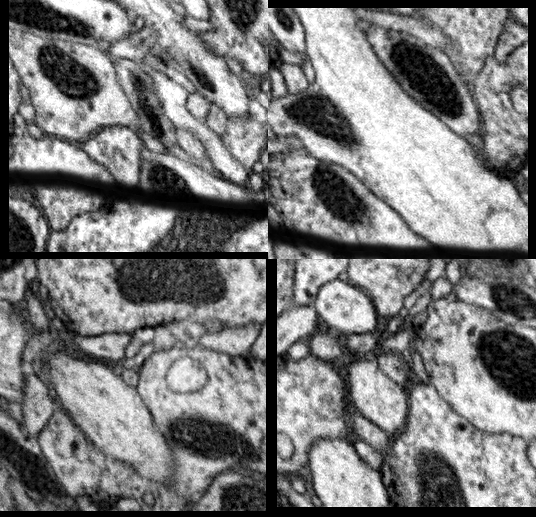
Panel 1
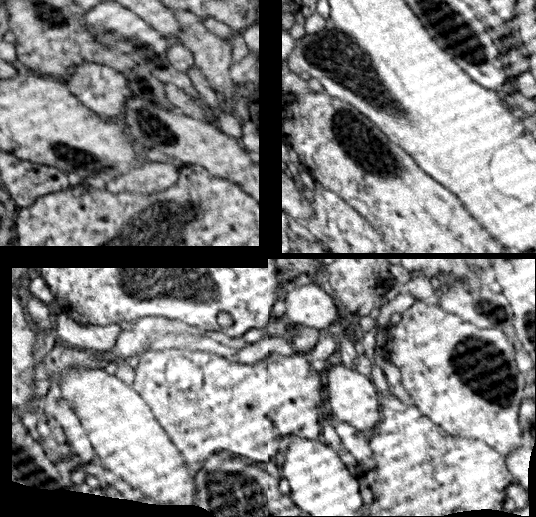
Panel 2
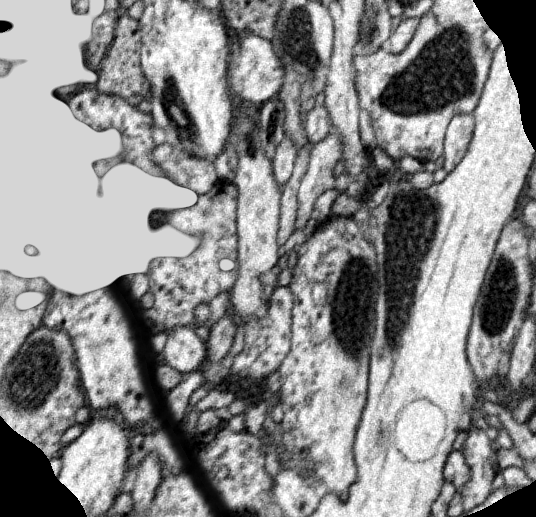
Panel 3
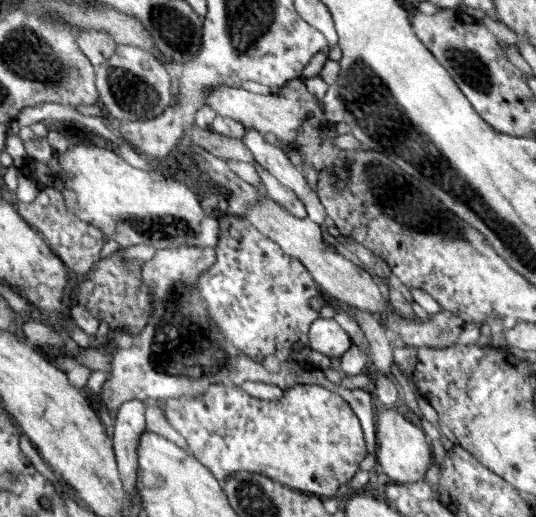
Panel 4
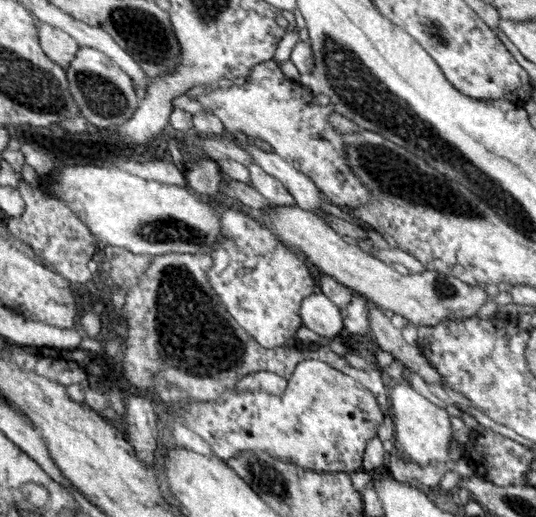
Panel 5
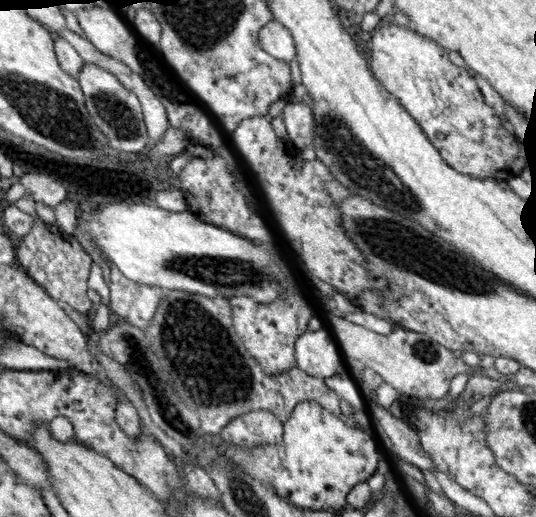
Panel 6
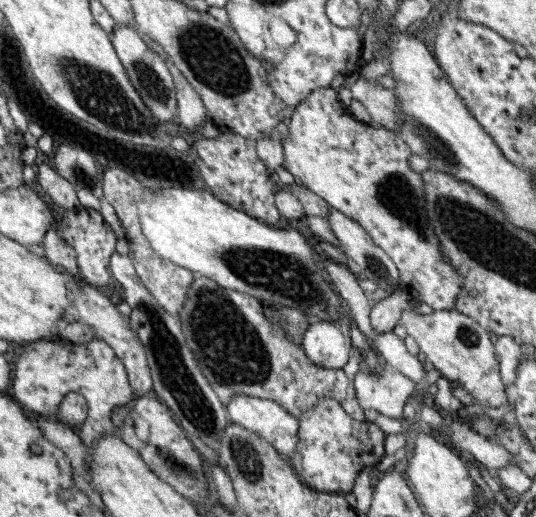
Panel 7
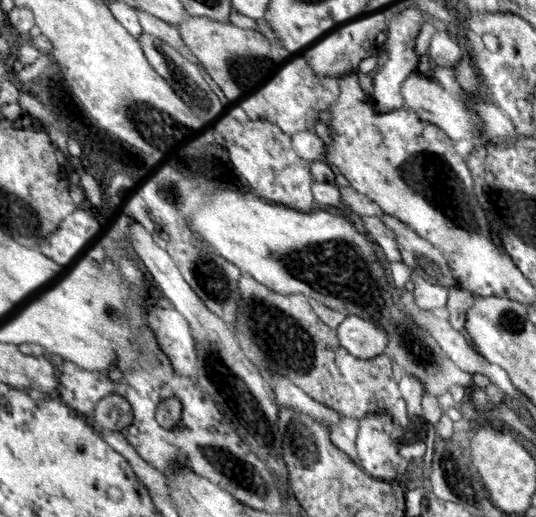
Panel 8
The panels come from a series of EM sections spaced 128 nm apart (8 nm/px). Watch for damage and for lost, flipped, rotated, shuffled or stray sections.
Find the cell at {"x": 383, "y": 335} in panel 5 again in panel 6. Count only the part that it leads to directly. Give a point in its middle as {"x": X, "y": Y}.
{"x": 407, "y": 444}

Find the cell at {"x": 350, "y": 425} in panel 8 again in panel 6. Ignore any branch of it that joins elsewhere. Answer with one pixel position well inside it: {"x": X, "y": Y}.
{"x": 259, "y": 427}

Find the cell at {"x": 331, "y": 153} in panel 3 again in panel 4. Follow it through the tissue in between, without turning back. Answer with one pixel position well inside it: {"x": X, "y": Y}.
{"x": 274, "y": 157}

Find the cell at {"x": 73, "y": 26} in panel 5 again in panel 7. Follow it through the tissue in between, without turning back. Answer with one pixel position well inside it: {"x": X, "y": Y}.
{"x": 192, "y": 111}

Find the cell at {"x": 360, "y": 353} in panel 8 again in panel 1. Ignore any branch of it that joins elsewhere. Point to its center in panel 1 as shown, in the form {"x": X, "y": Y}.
{"x": 344, "y": 306}

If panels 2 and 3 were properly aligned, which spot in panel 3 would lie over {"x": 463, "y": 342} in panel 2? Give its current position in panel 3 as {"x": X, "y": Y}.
{"x": 249, "y": 497}

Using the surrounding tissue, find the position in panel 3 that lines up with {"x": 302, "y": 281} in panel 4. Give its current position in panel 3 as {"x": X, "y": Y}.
{"x": 218, "y": 293}

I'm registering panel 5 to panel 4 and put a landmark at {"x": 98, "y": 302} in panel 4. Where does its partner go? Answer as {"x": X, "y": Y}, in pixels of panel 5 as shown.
{"x": 88, "y": 307}

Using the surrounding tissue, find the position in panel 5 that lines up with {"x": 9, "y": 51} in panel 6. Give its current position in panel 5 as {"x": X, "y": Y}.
{"x": 0, "y": 29}

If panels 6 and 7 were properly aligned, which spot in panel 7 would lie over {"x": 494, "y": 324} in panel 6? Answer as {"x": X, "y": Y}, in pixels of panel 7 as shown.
{"x": 529, "y": 309}

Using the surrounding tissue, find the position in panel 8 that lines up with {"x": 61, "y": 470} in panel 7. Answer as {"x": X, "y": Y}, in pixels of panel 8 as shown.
{"x": 103, "y": 467}

